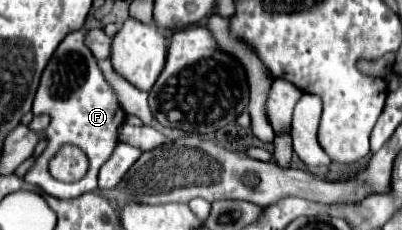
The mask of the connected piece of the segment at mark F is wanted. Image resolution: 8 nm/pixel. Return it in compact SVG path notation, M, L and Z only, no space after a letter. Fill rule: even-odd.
M74 31L58 45L54 57L50 57L40 77L40 87L36 91L32 105L34 115L50 117L50 125L46 127L48 145L44 153L34 161L34 165L28 169L24 179L58 199L72 199L98 187L98 171L112 155L112 149L118 143L118 129L124 123L124 111L120 109L114 91L106 83L94 55L90 53L90 49L86 49L82 37L84 37L82 31ZM66 143L78 145L90 159L88 173L76 183L56 181L48 171L48 161Z

